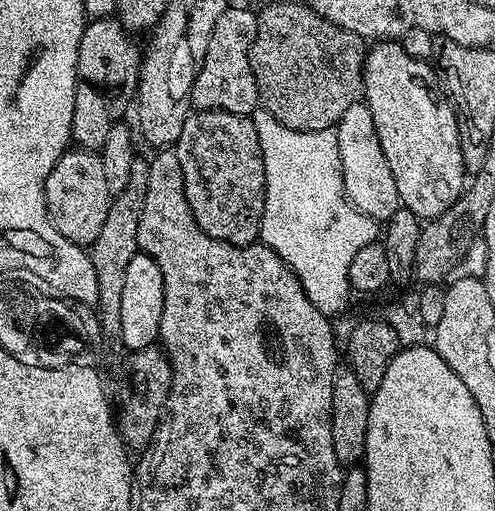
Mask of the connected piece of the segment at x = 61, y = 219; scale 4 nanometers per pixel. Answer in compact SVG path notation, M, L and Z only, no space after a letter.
M70 148L65 155L51 168L51 172L45 181L45 210L49 214L49 219L53 221L54 228L67 240L71 240L82 248L92 247L93 241L99 236L99 231L103 229L103 220L107 220L107 208L111 201L111 196L107 192L107 179L103 173L103 160L100 153L80 148Z

